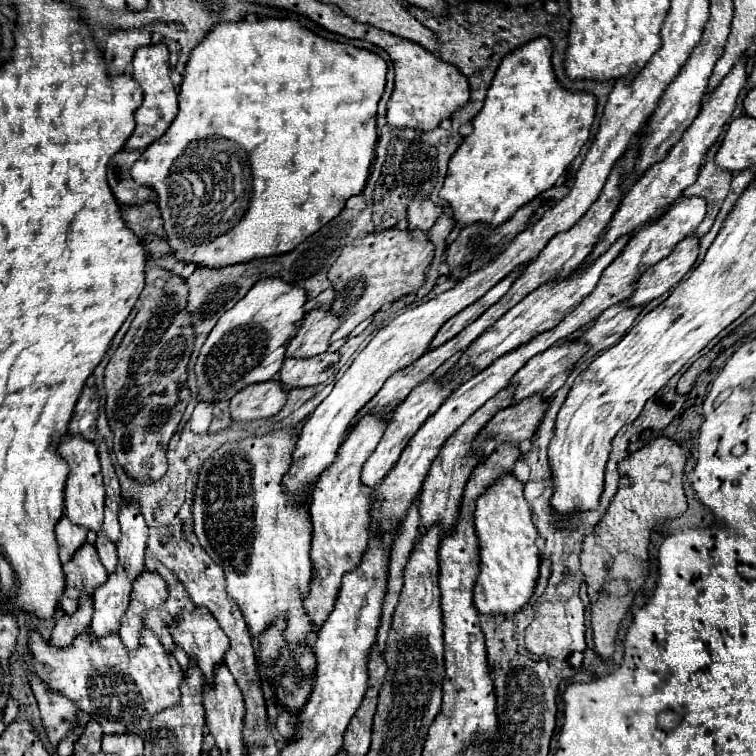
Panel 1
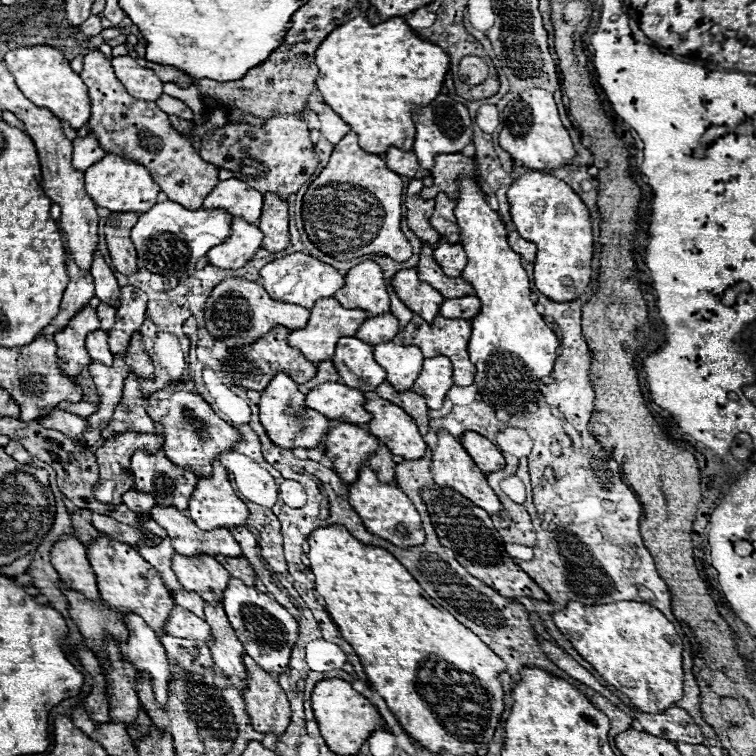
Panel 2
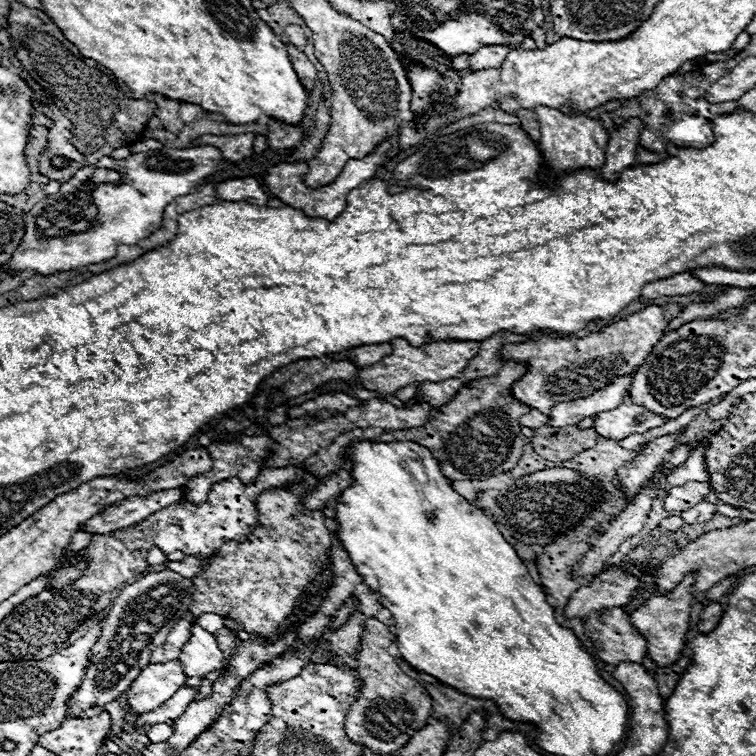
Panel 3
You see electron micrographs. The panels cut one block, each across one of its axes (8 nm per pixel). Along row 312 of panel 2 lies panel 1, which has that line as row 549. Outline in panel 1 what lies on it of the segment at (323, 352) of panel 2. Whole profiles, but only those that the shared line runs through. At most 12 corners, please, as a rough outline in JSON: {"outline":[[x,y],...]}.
{"outline":[[366,414],[310,504],[312,634],[370,538],[360,472],[388,420]]}

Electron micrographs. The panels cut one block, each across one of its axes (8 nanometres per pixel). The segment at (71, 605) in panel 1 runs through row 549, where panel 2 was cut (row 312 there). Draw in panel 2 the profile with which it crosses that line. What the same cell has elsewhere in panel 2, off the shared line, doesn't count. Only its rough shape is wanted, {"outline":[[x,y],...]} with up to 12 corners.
{"outline":[[86,306],[60,334],[60,370],[74,382],[92,362],[84,340],[98,328],[96,310]]}

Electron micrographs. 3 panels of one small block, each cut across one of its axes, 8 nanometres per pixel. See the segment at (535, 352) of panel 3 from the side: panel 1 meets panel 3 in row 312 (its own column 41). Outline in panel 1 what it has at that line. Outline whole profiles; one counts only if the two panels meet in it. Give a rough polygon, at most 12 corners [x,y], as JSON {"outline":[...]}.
{"outline":[[148,628],[136,650],[88,630],[64,648],[32,630],[36,674],[96,716],[144,734],[180,704],[184,674]]}

